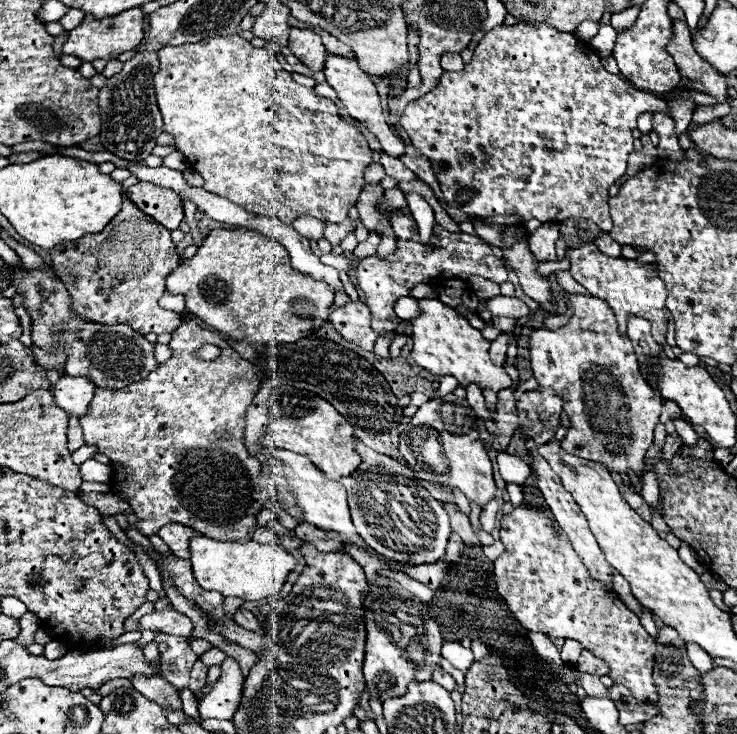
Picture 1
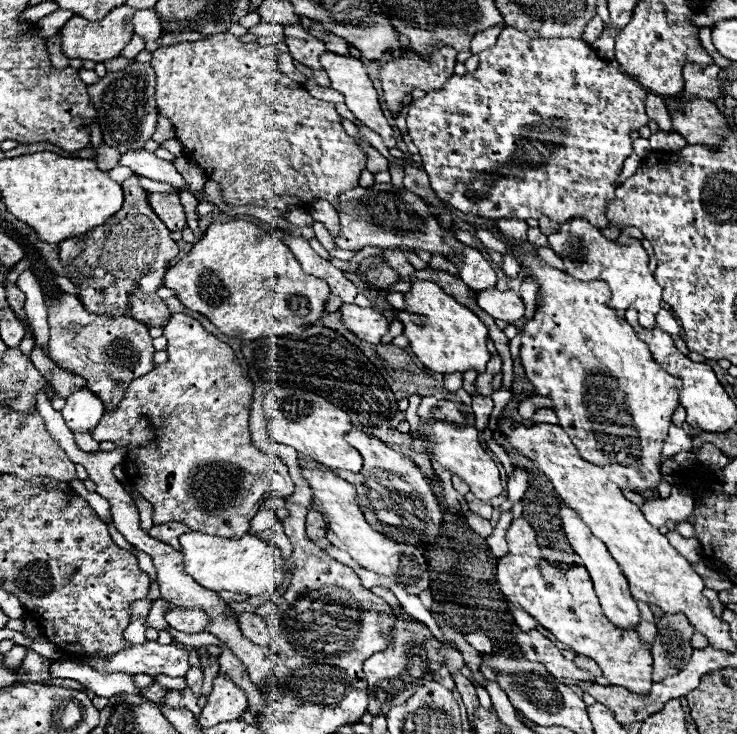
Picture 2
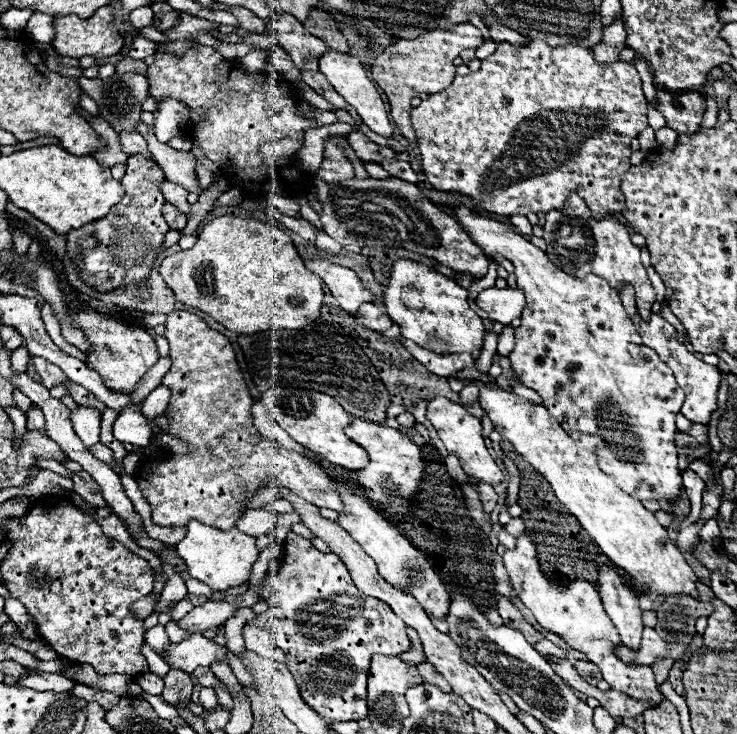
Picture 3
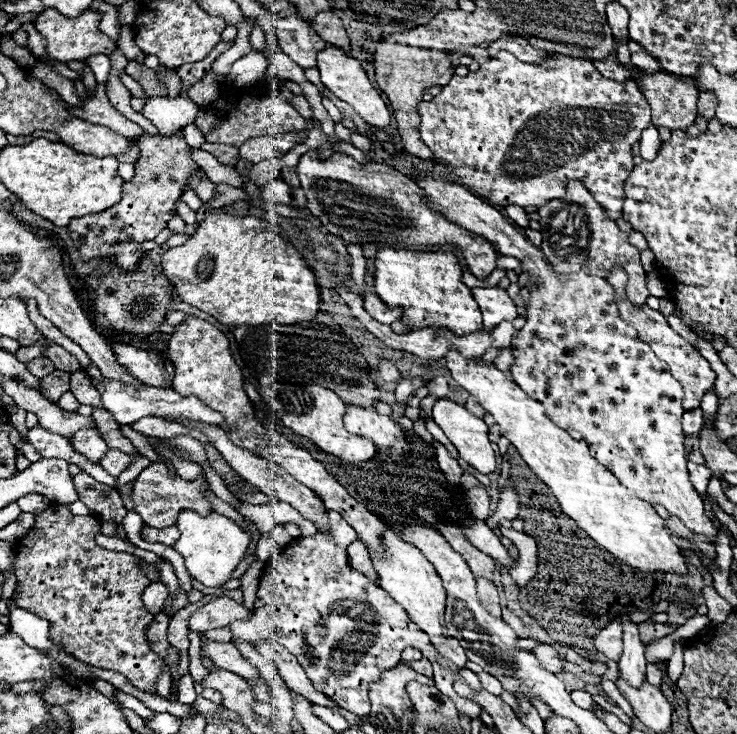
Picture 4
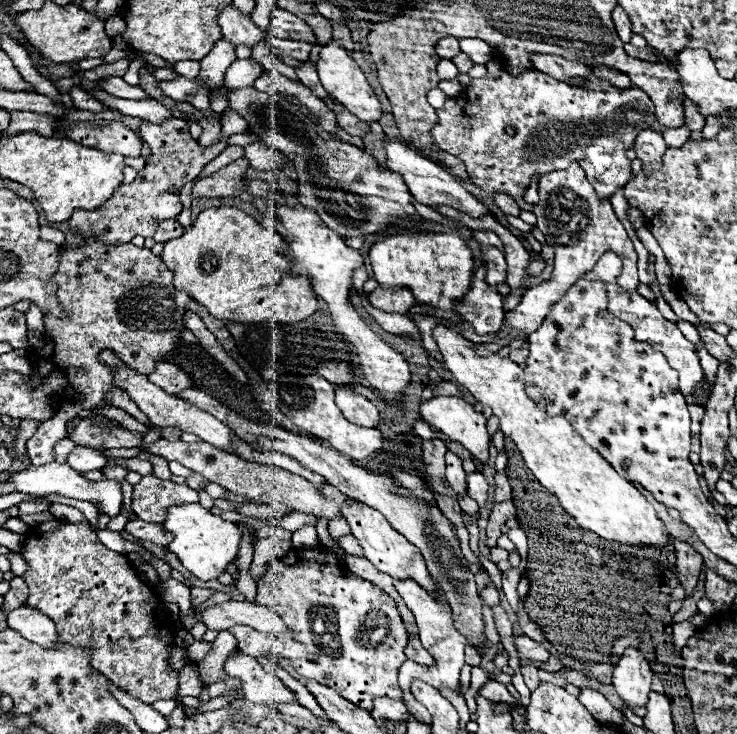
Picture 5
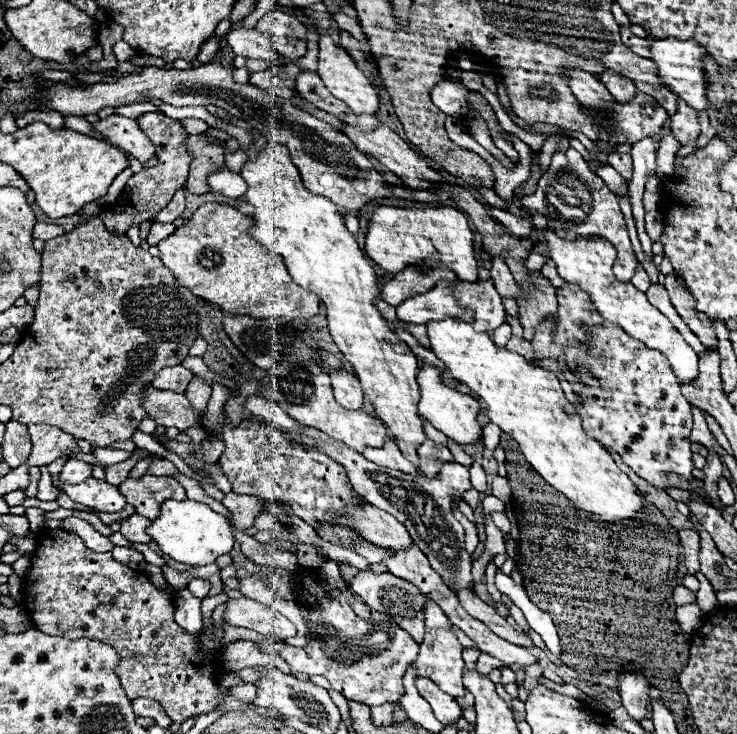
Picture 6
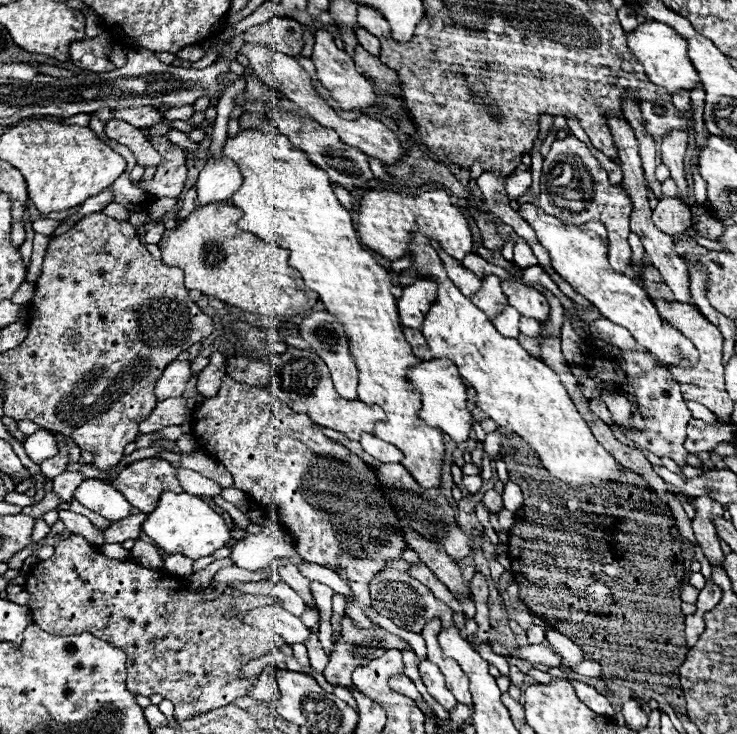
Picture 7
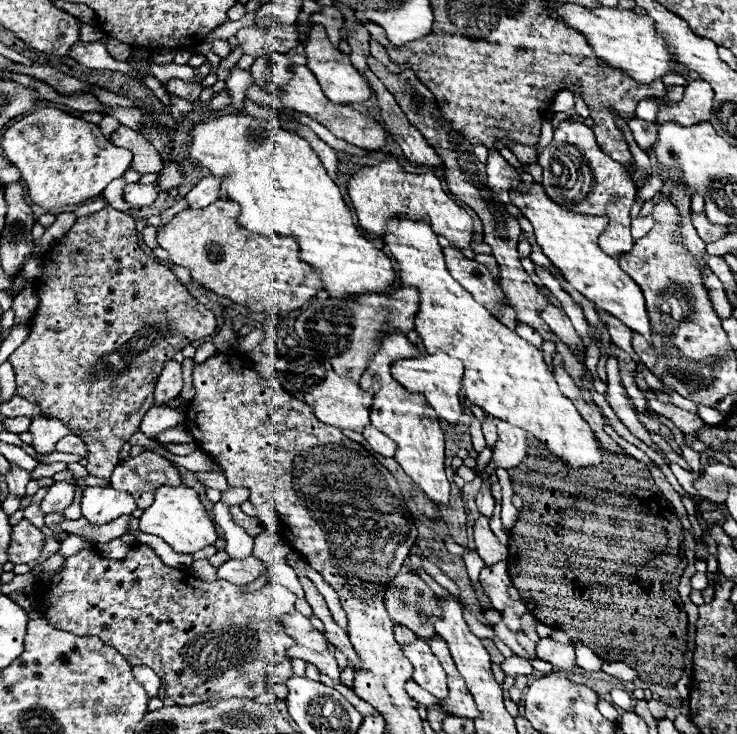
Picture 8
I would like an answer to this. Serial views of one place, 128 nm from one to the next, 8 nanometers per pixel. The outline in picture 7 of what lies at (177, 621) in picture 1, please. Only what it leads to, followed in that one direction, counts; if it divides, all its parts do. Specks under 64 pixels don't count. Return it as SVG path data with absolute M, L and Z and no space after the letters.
M268 604L268 606L258 606L254 610L250 610L248 614L244 614L242 622L256 626L260 630L272 630L276 634L280 634L284 638L284 642L294 644L294 642L306 642L310 630L300 622L300 618L292 616L290 612L286 612L284 608L276 606L276 604Z

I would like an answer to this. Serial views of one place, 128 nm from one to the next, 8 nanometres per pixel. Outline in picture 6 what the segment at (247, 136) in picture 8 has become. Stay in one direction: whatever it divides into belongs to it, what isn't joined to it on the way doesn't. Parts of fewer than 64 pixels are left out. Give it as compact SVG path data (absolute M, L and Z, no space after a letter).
M268 142L264 152L248 156L242 178L248 182L248 192L244 196L256 208L250 234L268 250L282 256L298 286L318 294L324 302L328 310L328 330L344 358L352 364L366 402L394 434L402 454L412 464L418 464L416 450L426 440L416 410L420 400L416 382L418 362L406 342L388 328L388 320L372 306L372 300L380 296L380 286L370 260L346 230L344 218L336 212L336 206L328 198L314 196L304 188L286 146Z

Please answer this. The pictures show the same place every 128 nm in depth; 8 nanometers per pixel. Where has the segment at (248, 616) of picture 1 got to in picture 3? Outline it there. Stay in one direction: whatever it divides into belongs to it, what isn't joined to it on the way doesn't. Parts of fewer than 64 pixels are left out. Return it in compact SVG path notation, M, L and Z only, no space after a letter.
M246 624L244 626L244 642L246 642L248 650L252 650L252 652L256 652L260 656L266 656L266 658L272 658L272 660L278 660L278 662L286 664L284 652L276 646L276 642L272 640L272 636L266 630Z

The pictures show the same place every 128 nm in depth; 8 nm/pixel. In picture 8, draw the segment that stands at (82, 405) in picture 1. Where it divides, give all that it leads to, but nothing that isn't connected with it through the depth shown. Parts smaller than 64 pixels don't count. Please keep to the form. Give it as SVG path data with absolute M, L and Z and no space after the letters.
M60 480L60 482L54 482L48 488L48 494L44 496L40 508L46 514L62 512L62 510L66 510L72 504L72 498L74 498L74 484L72 484L72 480Z

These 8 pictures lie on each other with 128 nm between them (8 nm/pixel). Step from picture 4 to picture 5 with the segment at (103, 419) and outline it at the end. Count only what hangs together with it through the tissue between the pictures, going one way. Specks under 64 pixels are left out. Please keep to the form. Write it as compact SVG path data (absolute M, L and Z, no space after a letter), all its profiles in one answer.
M152 455L149 458L149 461L153 464L153 474L162 479L162 480L169 480L172 476L169 467L168 462L164 458L160 456Z

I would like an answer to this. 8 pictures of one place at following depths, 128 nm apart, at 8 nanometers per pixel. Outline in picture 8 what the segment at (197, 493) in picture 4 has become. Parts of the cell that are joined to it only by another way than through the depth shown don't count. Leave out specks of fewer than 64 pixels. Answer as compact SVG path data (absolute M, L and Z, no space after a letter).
M146 450L136 458L116 466L110 480L112 488L130 492L138 508L146 510L152 504L152 494L156 492L156 486L178 486L180 472L160 454Z

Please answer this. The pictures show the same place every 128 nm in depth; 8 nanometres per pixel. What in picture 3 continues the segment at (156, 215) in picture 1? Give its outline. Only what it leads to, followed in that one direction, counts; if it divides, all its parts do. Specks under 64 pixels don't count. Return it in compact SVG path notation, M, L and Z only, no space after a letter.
M170 202L164 204L162 214L164 214L170 230L182 230L182 228L186 226L186 214L180 212L180 210L178 210L174 204L170 204Z

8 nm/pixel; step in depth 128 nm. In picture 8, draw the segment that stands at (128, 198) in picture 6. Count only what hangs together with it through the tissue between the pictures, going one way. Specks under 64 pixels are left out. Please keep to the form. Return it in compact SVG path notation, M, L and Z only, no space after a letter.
M166 160L164 162L164 168L160 170L158 174L158 188L160 190L172 190L172 188L178 188L180 184L184 182L184 174L182 174L182 168L172 162L172 160Z

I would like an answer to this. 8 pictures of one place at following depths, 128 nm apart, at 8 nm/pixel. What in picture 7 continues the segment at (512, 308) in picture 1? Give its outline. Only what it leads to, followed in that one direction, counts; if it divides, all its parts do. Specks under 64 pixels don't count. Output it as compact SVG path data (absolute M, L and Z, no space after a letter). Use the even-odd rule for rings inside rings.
M490 274L490 276L486 276L484 280L482 280L482 286L480 286L480 290L476 292L476 294L472 294L470 296L472 298L472 302L480 308L480 310L484 310L484 314L488 314L488 320L492 322L498 314L502 314L502 310L506 308L506 296L502 294L502 290L500 290L500 278L498 276L494 276L494 274ZM414 282L412 286L402 290L402 298L398 298L398 314L402 316L402 322L406 328L420 328L422 320L428 316L432 302L436 300L436 282Z

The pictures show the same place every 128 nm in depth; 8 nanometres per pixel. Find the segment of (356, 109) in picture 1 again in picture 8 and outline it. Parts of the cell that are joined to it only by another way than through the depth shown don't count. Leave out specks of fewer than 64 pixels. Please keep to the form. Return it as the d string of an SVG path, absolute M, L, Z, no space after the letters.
M312 26L310 34L308 34L308 42L306 42L306 54L308 54L308 68L314 72L314 76L318 78L324 94L336 102L336 104L354 104L354 102L364 102L372 96L372 90L366 82L366 78L350 64L350 58L346 54L342 54L334 44L330 44L324 26Z

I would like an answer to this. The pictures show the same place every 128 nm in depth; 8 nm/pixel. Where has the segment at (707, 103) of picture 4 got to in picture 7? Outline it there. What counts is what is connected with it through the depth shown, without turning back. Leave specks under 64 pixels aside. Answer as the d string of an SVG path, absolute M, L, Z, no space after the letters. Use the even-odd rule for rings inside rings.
M680 90L678 94L672 96L672 102L674 102L674 106L676 106L678 112L688 112L690 110L690 92ZM676 130L676 132L668 132L668 136L664 136L664 140L660 144L662 162L670 168L672 180L680 188L682 202L686 202L686 194L688 194L686 180L684 180L684 156L686 156L688 140L690 140L688 130Z

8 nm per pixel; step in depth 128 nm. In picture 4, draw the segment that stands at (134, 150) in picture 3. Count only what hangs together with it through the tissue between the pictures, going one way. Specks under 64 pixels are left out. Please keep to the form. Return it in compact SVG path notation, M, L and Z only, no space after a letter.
M98 86L98 92L88 100L84 102L82 108L68 108L76 118L84 118L84 120L90 120L90 122L96 122L96 124L102 124L102 126L108 126L110 130L116 130L120 134L124 134L126 138L138 138L140 134L144 134L144 130L130 122L128 118L124 118L106 98L106 92L104 92L104 86Z

